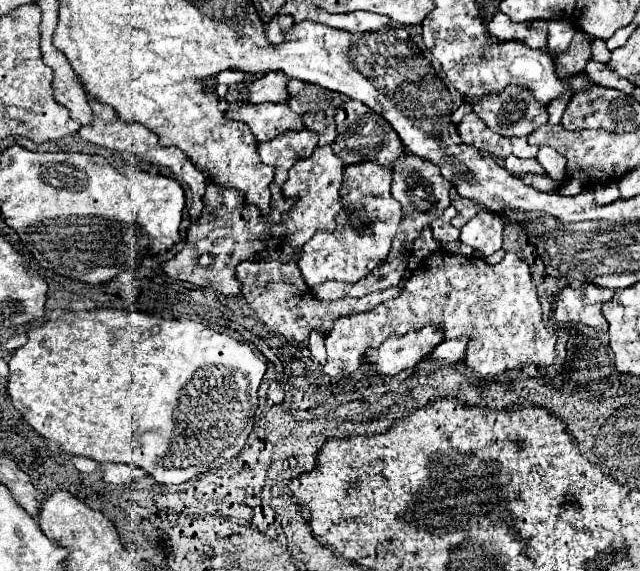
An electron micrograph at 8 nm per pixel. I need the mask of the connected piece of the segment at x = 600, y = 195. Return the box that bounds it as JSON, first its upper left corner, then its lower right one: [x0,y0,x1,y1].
[594,181,620,205]

